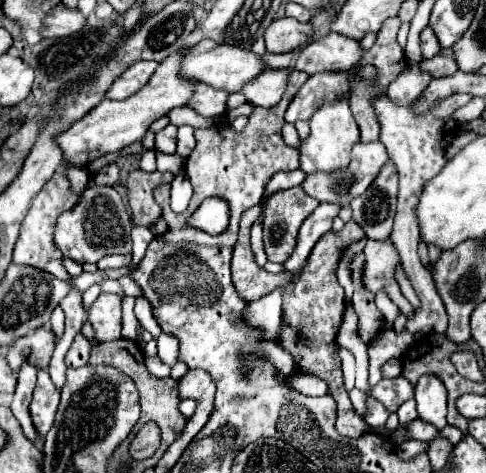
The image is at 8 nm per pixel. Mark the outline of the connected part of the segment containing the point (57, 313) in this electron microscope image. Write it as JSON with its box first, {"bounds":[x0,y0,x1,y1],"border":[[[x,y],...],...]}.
{"bounds":[50,306,64,340],"border":[[[60,306],[52,312],[52,320],[50,320],[50,324],[52,324],[52,332],[54,332],[56,340],[60,340],[60,336],[64,334],[64,312],[62,312]]]}

